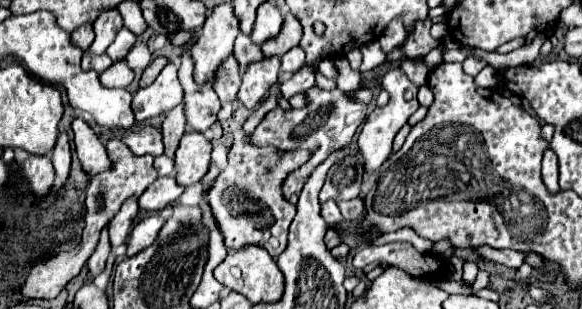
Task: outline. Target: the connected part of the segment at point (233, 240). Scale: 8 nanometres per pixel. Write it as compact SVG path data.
M242 138L232 144L228 152L228 166L208 194L208 202L220 232L224 234L226 248L242 250L246 246L260 246L272 258L278 258L288 244L288 226L296 214L296 206L282 198L280 184L288 172L296 170L304 162L306 160L294 160L294 154L288 156L274 148L252 146L250 138Z

